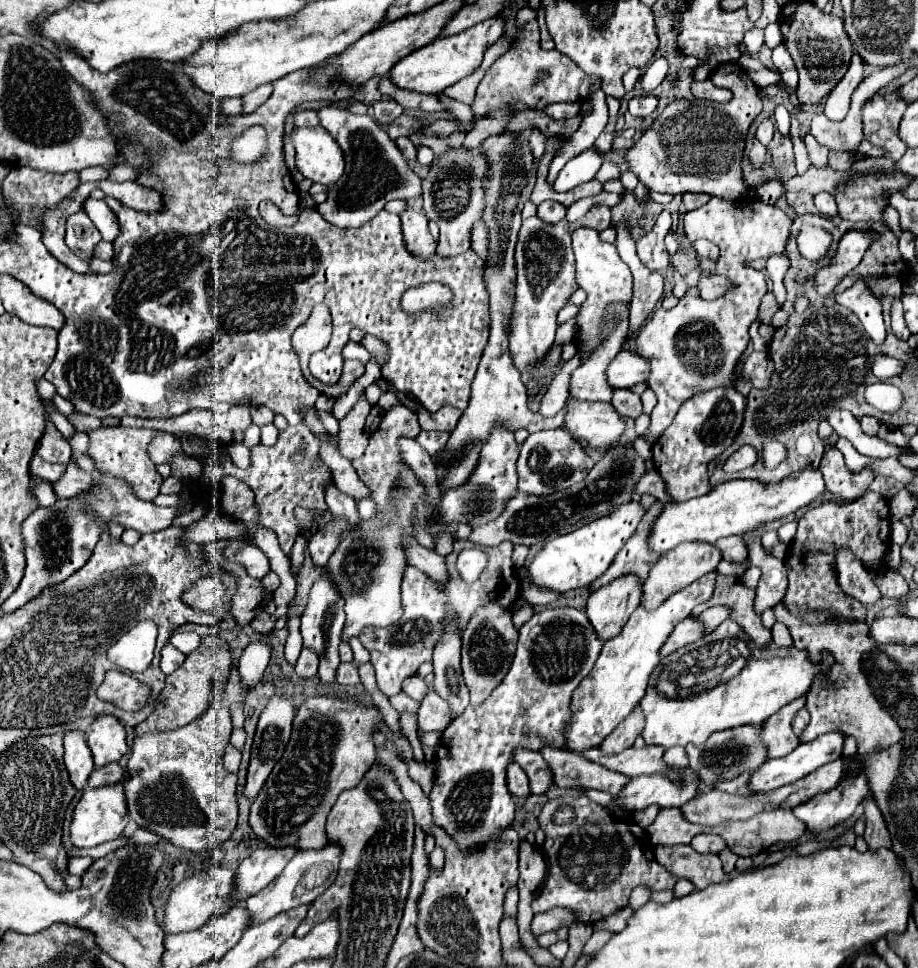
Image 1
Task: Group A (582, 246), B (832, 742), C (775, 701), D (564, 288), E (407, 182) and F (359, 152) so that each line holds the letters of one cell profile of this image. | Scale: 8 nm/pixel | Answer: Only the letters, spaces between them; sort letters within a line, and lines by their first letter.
A
B
C
D
E F

